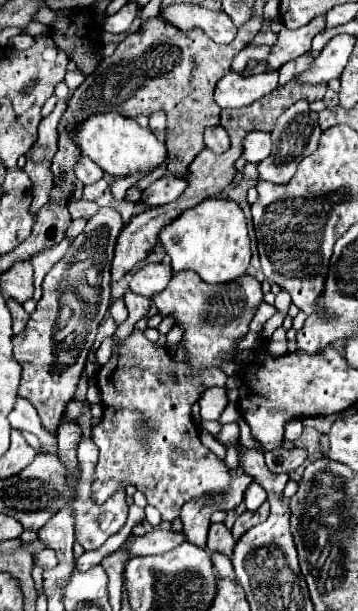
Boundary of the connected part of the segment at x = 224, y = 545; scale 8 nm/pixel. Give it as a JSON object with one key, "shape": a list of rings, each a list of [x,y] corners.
{"shape":[[[211,523],[207,549],[209,551],[221,551],[229,557],[233,551],[233,545],[235,545],[235,539],[233,539],[231,531],[225,527],[225,523]]]}

